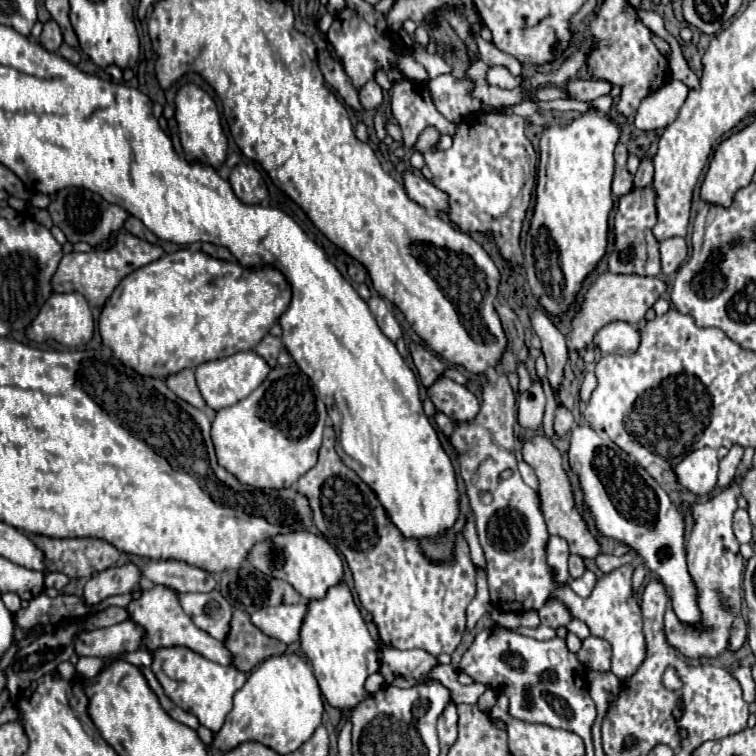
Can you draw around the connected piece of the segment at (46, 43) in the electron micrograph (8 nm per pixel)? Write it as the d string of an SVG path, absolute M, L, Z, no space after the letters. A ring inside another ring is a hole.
M54 20L46 22L44 24L44 30L42 30L42 36L40 36L40 44L48 50L48 52L56 52L62 44L62 32L58 28L58 24Z

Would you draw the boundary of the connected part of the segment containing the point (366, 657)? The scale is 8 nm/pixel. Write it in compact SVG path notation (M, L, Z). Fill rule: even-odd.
M344 582L328 590L326 598L308 604L308 614L300 630L300 642L314 668L318 686L330 706L350 710L370 696L364 688L364 682L370 674L380 670L380 650L372 640L366 622L362 620L360 610Z

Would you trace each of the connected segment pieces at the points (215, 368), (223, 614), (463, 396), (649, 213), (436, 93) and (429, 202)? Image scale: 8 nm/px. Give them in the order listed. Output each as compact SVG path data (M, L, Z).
M250 350L250 352L238 352L228 358L200 364L196 368L196 380L198 380L198 388L200 388L206 404L212 410L220 410L220 408L228 408L228 406L244 400L248 394L252 394L266 380L268 372L270 372L270 366L266 364L266 360Z
M212 590L208 594L178 594L184 612L192 618L192 622L208 632L216 640L224 640L228 634L228 622L232 618L232 606L218 592Z
M446 376L440 378L436 386L428 388L428 398L434 402L436 410L444 412L450 420L468 422L480 410L478 398L466 386L460 386Z
M652 186L634 188L618 200L614 214L614 252L608 256L608 270L614 274L638 274L638 276L658 276L660 274L660 254L658 240L652 236L656 224L656 192Z
M444 74L430 80L428 88L436 108L450 122L460 122L482 108L482 102L472 96L474 80L470 78L454 78L452 74Z
M404 170L402 172L402 180L404 180L404 188L406 194L418 202L420 206L424 206L426 210L442 210L446 212L448 208L448 196L444 192L440 192L430 180L426 180L424 176L414 174L412 170Z

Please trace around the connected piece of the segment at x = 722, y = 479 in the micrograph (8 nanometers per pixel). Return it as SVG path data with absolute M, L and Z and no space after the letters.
M732 446L728 456L720 460L720 474L718 474L718 488L724 488L728 486L728 482L732 482L734 474L736 474L736 468L740 464L744 456L744 448L742 446Z

